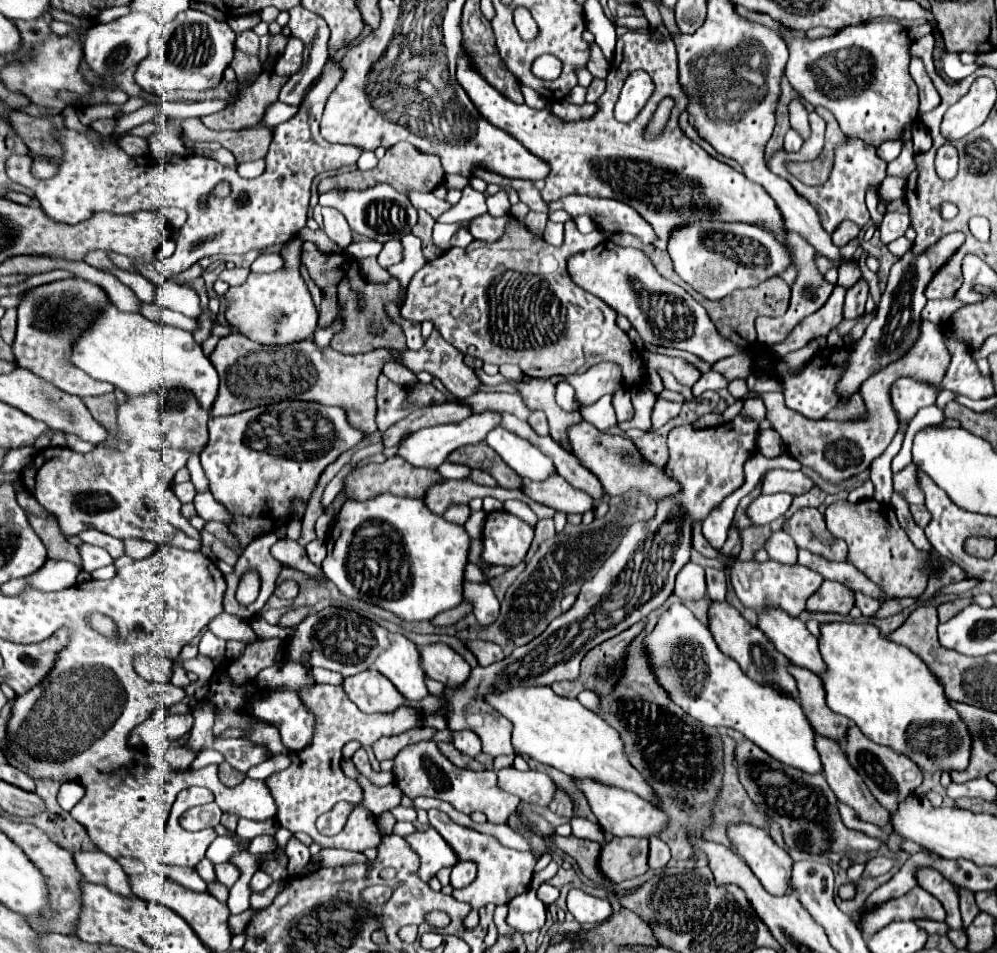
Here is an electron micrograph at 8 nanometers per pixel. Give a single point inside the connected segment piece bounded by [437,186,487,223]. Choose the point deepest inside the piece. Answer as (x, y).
(472, 204)

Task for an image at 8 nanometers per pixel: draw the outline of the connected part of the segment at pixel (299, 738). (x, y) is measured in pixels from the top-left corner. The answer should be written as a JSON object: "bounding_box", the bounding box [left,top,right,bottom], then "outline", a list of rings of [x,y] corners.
{"bounding_box":[247,690,313,750],"outline":[[[293,690],[259,692],[247,706],[251,712],[279,728],[287,748],[301,750],[313,736],[313,718]]]}

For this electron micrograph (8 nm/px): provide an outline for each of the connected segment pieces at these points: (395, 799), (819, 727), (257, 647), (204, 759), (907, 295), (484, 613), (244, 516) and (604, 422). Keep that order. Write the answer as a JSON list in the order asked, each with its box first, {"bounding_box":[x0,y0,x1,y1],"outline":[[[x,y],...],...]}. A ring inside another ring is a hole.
[{"bounding_box":[357,776,403,816],"outline":[[[359,776],[357,782],[363,788],[361,806],[367,808],[367,810],[371,810],[373,816],[381,816],[381,814],[385,814],[391,808],[395,808],[395,806],[401,804],[403,792],[399,790],[399,786],[395,786],[395,782],[391,782],[387,786],[375,786],[365,776]]]},{"bounding_box":[789,664,851,742],"outline":[[[795,664],[789,666],[789,672],[797,678],[799,700],[805,710],[805,716],[811,722],[811,726],[815,728],[815,732],[819,736],[825,736],[825,738],[831,738],[837,742],[845,740],[851,720],[847,720],[845,716],[839,716],[839,714],[831,712],[831,708],[827,708],[827,700],[825,700],[825,692],[823,692],[823,684],[821,684],[819,676],[815,676],[813,672],[799,668]]]},{"bounding_box":[229,640,283,684],"outline":[[[257,640],[249,642],[245,652],[229,664],[231,678],[239,684],[247,678],[255,678],[263,668],[273,666],[283,656],[283,640]]]},{"bounding_box":[189,750,223,770],"outline":[[[205,750],[201,752],[201,756],[195,756],[195,760],[191,762],[189,770],[199,770],[203,766],[209,766],[209,764],[221,764],[223,762],[223,756],[215,750]]]},{"bounding_box":[837,232,965,398],"outline":[[[951,232],[951,234],[943,236],[935,246],[931,246],[921,256],[913,256],[911,252],[907,252],[903,258],[899,258],[893,264],[887,288],[881,296],[873,322],[867,326],[865,334],[859,340],[855,340],[853,344],[847,346],[847,354],[849,354],[845,360],[847,368],[843,368],[843,376],[837,384],[839,398],[849,398],[851,394],[855,394],[861,388],[861,384],[869,376],[879,372],[879,368],[893,364],[895,360],[899,360],[899,356],[905,356],[911,350],[911,344],[915,344],[915,340],[919,338],[921,310],[927,302],[927,298],[923,296],[923,290],[925,290],[927,282],[931,280],[933,272],[939,270],[943,260],[947,260],[951,256],[951,252],[955,252],[963,244],[963,240],[965,240],[965,236],[961,232]]]},{"bounding_box":[463,584,499,626],"outline":[[[463,584],[463,596],[473,604],[473,614],[481,626],[493,624],[499,616],[499,600],[489,584]]]},{"bounding_box":[201,400,363,548],"outline":[[[285,400],[225,418],[209,418],[209,444],[201,452],[201,464],[209,478],[213,498],[233,514],[233,524],[229,524],[229,530],[245,548],[257,534],[273,532],[285,524],[291,514],[291,500],[309,500],[323,468],[331,464],[341,452],[353,448],[361,438],[363,432],[347,424],[345,412],[341,408],[321,406],[317,402]]]},{"bounding_box":[581,396,617,430],"outline":[[[603,396],[595,404],[587,406],[585,410],[581,410],[581,416],[589,424],[593,424],[595,428],[599,428],[599,430],[609,430],[611,426],[617,424],[615,410],[613,410],[613,404],[611,404],[611,396]]]}]

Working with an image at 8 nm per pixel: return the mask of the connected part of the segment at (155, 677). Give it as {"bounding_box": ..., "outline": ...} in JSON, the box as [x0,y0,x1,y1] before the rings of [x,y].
{"bounding_box":[135,656,173,682],"outline":[[[137,656],[135,672],[149,682],[167,682],[171,680],[173,674],[171,662],[167,658],[153,658],[153,656]]]}

